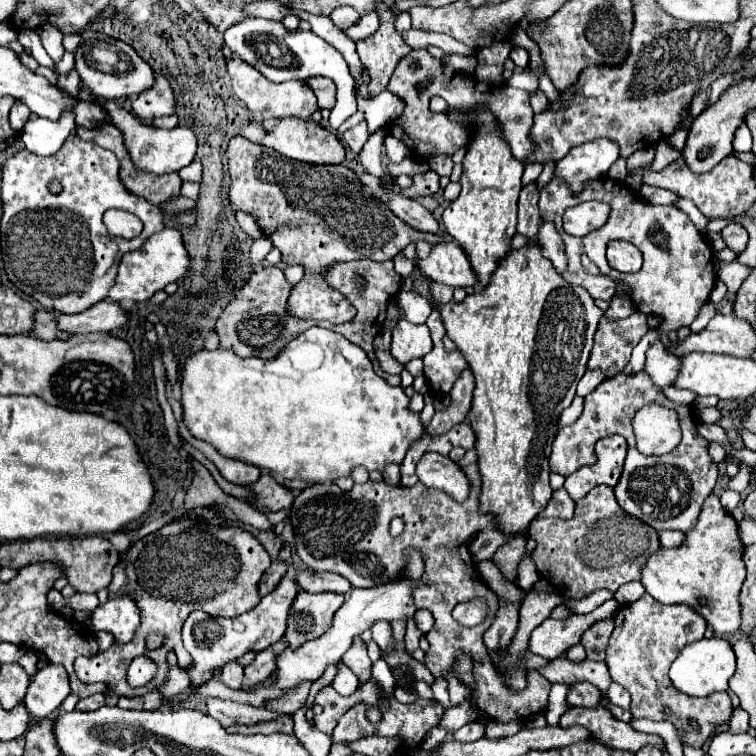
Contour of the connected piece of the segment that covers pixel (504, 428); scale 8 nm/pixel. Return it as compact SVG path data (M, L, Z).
M529 240L523 248L509 252L491 274L489 284L465 302L443 304L439 308L447 336L465 354L469 368L475 374L473 406L469 412L471 426L477 434L479 470L483 478L481 510L497 516L499 528L505 534L525 530L529 522L547 506L553 490L549 475L551 442L557 432L557 416L575 398L575 386L585 374L597 322L605 314L595 306L591 294L563 280L553 264L539 250L537 240Z

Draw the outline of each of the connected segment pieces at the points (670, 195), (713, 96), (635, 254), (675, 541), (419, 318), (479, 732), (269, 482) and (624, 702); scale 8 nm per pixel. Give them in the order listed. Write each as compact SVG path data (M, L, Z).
M647 184L641 186L639 196L651 204L675 204L679 200L679 196L675 192L669 192L669 190L657 188L657 186L647 186Z
M724 74L715 80L709 88L709 100L707 100L707 106L713 106L724 91L736 81L733 74Z
M611 240L607 244L607 260L609 266L619 272L637 272L643 264L641 252L625 240Z
M677 530L675 532L661 532L659 538L661 538L661 546L665 546L665 548L677 548L685 542L685 534L677 532Z
M413 290L401 292L397 302L403 308L403 320L407 320L411 324L425 324L427 316L431 314L431 306L427 304L425 296L421 296L421 294L413 292Z
M469 722L469 724L465 724L463 728L459 728L455 734L453 734L453 738L455 740L459 740L459 742L471 742L471 740L479 740L481 736L485 734L485 728L481 726L481 722Z
M273 474L261 476L255 484L251 484L251 488L255 492L255 508L259 510L289 508L293 498L297 496L297 490L291 490L281 482L277 482Z
M612 682L609 692L607 692L607 698L615 704L615 706L621 706L623 710L631 710L631 694L619 686L619 684Z

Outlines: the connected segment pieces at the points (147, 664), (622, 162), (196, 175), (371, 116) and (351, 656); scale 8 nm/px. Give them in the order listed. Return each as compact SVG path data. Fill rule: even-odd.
M145 656L135 658L127 672L128 684L131 687L141 687L149 683L157 672L156 664Z
M619 157L609 169L607 176L612 180L624 182L624 178L627 176L626 159Z
M194 160L191 164L185 166L185 168L181 168L177 174L181 176L183 182L201 183L202 165L200 162Z
M355 84L355 94L357 94L357 106L359 112L365 114L365 120L369 124L369 132L373 134L379 126L391 124L391 120L399 120L403 114L403 102L395 98L395 94L385 90L373 99L361 98L359 96L359 86Z
M355 638L355 642L351 644L351 648L347 650L347 654L343 654L341 658L351 670L353 674L359 678L359 684L365 684L365 682L375 682L373 680L373 674L371 674L371 668L373 668L373 662L369 660L367 656L367 646L361 638Z

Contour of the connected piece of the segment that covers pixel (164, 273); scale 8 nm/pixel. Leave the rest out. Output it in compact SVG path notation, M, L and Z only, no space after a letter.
M163 228L161 232L153 234L139 250L125 254L119 262L119 274L115 286L111 288L109 300L133 300L143 302L149 300L155 292L163 290L169 282L181 280L191 268L191 256L185 248L183 236L179 228Z

